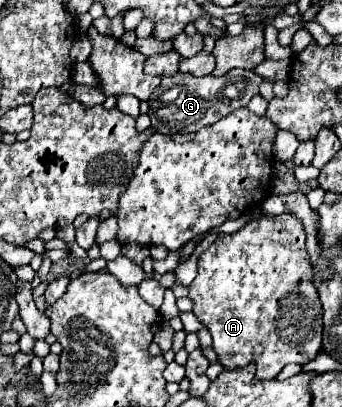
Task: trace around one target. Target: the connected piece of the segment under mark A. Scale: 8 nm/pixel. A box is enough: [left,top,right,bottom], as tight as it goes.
[189,214,323,378]

